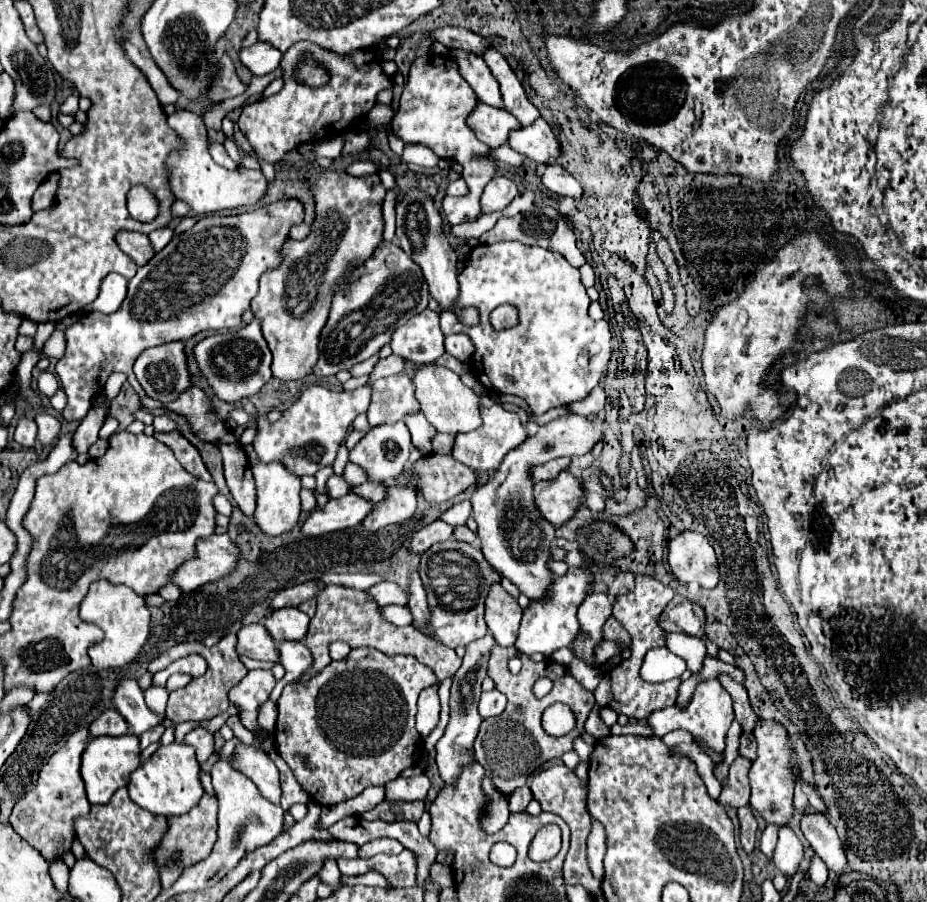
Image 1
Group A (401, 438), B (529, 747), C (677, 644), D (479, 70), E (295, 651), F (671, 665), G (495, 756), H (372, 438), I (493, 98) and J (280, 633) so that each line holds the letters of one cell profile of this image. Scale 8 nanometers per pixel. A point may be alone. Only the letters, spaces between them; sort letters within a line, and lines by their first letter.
A H
B G
C
D I
E
F
J

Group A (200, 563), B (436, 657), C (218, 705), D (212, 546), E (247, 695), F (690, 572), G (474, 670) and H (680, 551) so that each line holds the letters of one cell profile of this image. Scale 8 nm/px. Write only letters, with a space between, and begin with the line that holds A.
A D
B
C
E
F H
G

